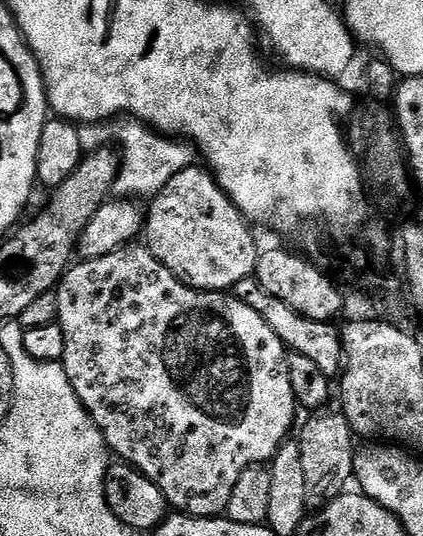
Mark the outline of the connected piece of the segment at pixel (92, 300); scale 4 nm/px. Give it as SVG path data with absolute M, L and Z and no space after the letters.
M144 245L121 247L115 253L107 253L107 257L74 262L69 270L65 272L64 277L61 279L60 283L57 284L55 290L57 293L57 300L59 301L57 322L60 323L63 329L63 338L65 338L67 344L67 349L63 349L61 363L67 373L67 379L71 381L71 389L75 389L79 401L85 406L87 413L92 417L95 421L95 425L103 433L105 443L109 447L110 452L112 452L118 460L136 467L137 470L142 471L148 479L155 481L155 485L159 485L163 497L169 502L170 508L172 508L174 512L196 515L198 517L220 516L225 510L227 501L231 501L231 493L235 490L235 485L239 482L241 474L249 467L268 464L275 457L282 443L290 438L289 430L292 429L293 422L296 421L297 414L299 414L297 398L291 389L289 355L287 354L287 348L279 341L279 337L275 337L275 329L271 329L271 325L267 325L265 318L259 313L255 313L255 309L251 309L251 305L243 305L243 301L239 301L232 293L226 293L224 291L196 291L195 288L187 286L182 279L176 279L171 273L171 269L167 269L163 266L163 264L149 252L148 247Z

